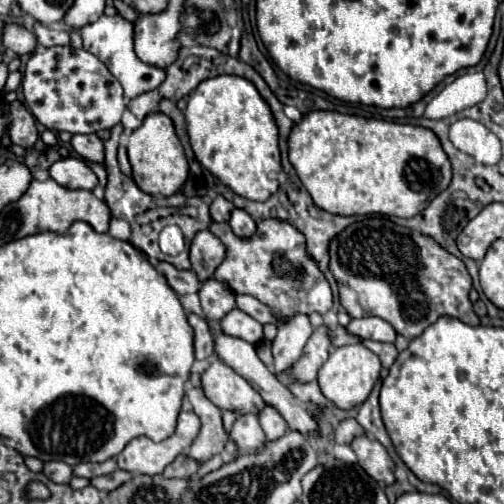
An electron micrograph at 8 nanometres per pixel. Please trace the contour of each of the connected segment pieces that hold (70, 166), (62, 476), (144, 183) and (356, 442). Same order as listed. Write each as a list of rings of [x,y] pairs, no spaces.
[[[59,159],[57,163],[51,165],[49,169],[51,179],[55,179],[59,185],[69,187],[69,189],[95,189],[97,187],[97,177],[93,169],[81,161],[81,159]]]
[[[47,461],[43,473],[55,483],[69,483],[69,479],[73,477],[73,467],[65,465],[63,461]]]
[[[149,113],[143,123],[131,133],[129,143],[129,161],[133,167],[133,181],[137,181],[137,187],[149,195],[163,195],[169,197],[181,189],[181,185],[187,179],[189,167],[187,159],[181,147],[181,141],[175,133],[173,121],[165,117],[165,113]]]
[[[367,435],[355,437],[351,441],[353,451],[357,453],[357,461],[359,465],[375,479],[375,481],[383,481],[385,485],[391,485],[395,481],[393,471],[395,471],[395,463],[389,457],[387,449],[379,443],[379,441],[371,441]]]

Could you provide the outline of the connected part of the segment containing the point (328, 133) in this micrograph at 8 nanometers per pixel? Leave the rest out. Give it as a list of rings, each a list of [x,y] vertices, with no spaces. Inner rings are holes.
[[[311,111],[293,125],[289,135],[289,161],[313,197],[315,205],[335,215],[383,213],[413,217],[421,213],[421,209],[425,209],[433,197],[445,191],[451,183],[451,163],[431,129],[391,123],[383,119],[343,115],[337,111]]]

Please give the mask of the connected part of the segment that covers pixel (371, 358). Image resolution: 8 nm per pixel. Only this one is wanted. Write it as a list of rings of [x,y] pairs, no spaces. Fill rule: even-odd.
[[[363,343],[337,347],[331,351],[329,359],[319,369],[319,387],[323,395],[329,401],[333,401],[339,409],[353,409],[355,405],[361,405],[369,397],[373,385],[379,379],[379,371],[381,371],[379,357],[373,351],[369,351]]]

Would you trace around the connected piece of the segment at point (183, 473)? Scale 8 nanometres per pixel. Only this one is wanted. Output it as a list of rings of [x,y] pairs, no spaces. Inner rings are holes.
[[[179,455],[179,457],[177,457],[177,459],[163,471],[163,475],[165,475],[165,477],[187,479],[187,477],[191,477],[193,473],[197,473],[199,467],[201,467],[199,461],[193,461],[193,459],[187,457],[187,455]]]

